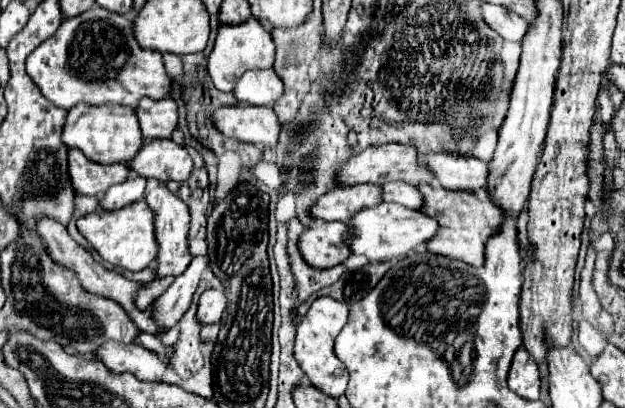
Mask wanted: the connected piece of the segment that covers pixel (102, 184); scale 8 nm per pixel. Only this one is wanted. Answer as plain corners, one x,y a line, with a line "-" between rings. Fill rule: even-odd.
78,149
68,151
68,165
70,165
68,171
70,171
70,179
76,195
100,197
114,183
124,183
130,177
128,165
124,163
100,165
86,159
86,155
82,155
82,151

